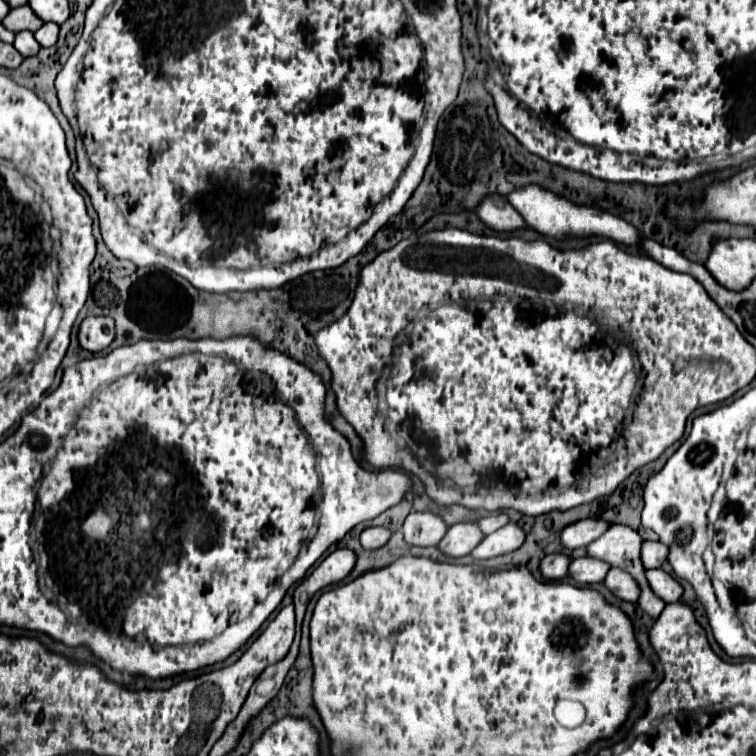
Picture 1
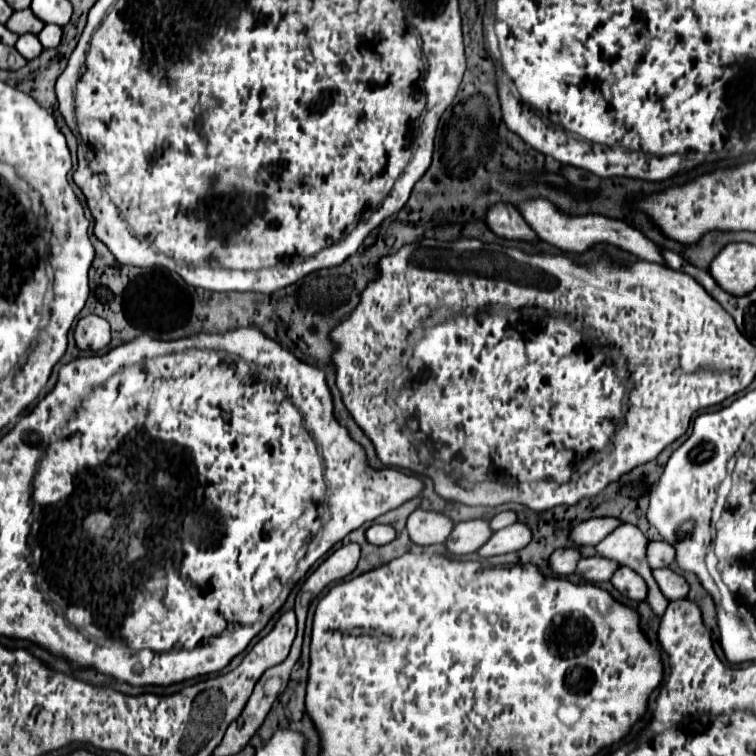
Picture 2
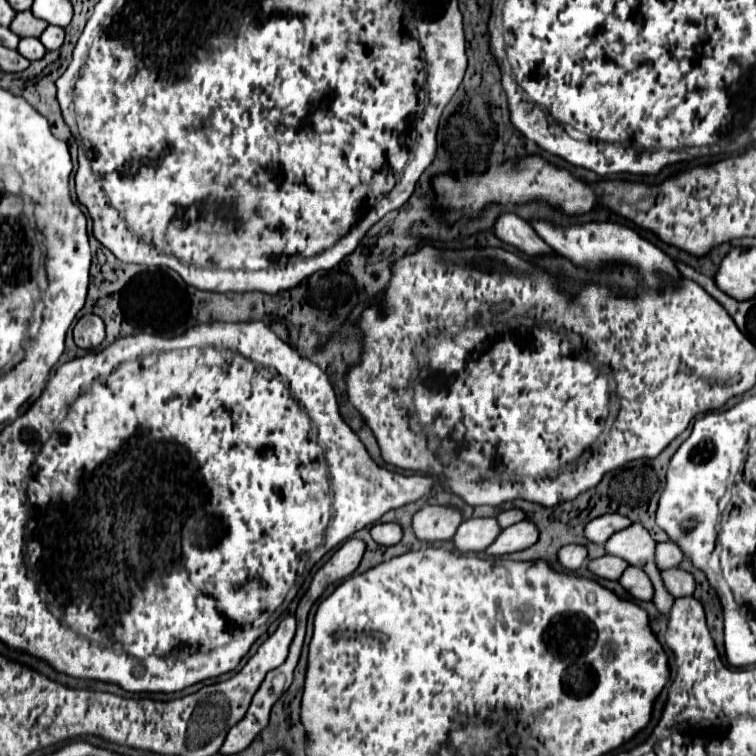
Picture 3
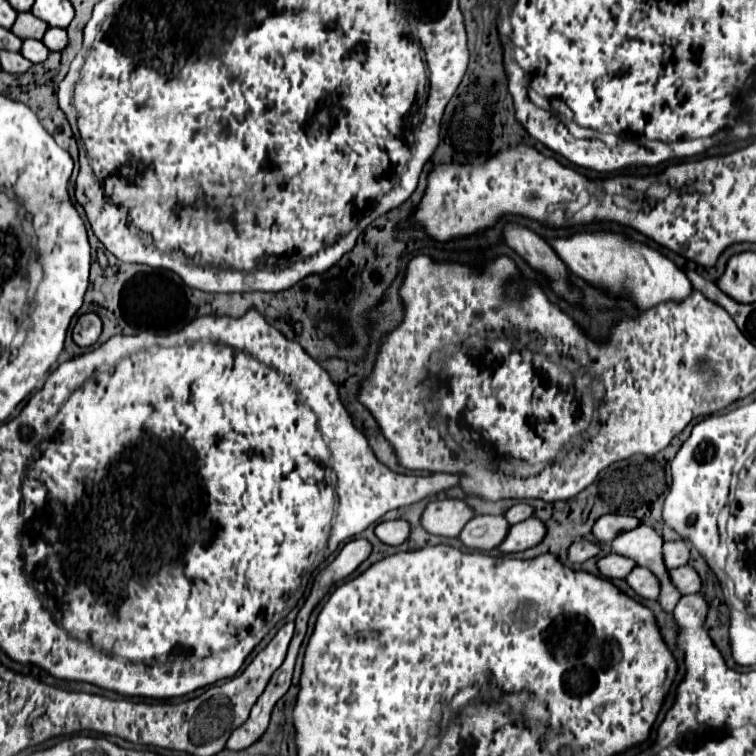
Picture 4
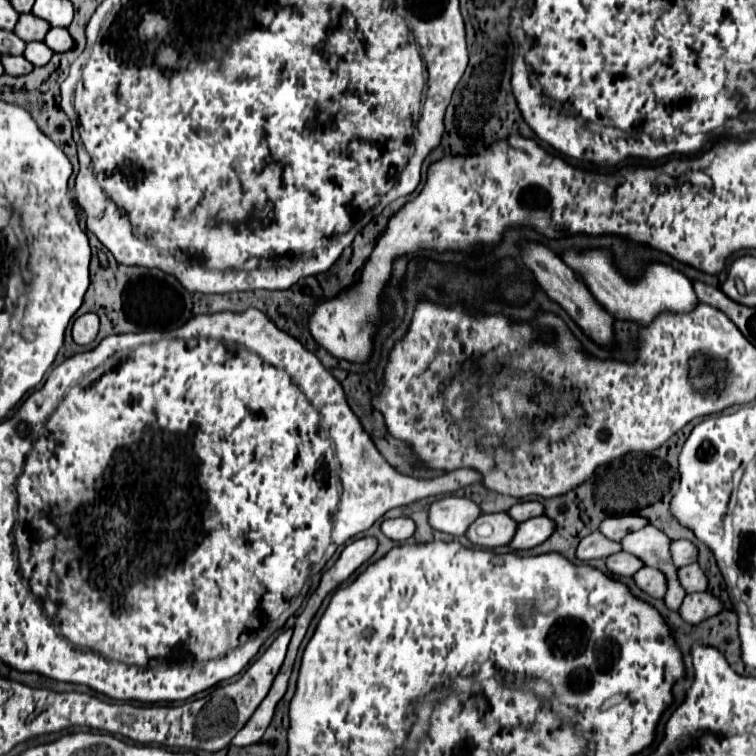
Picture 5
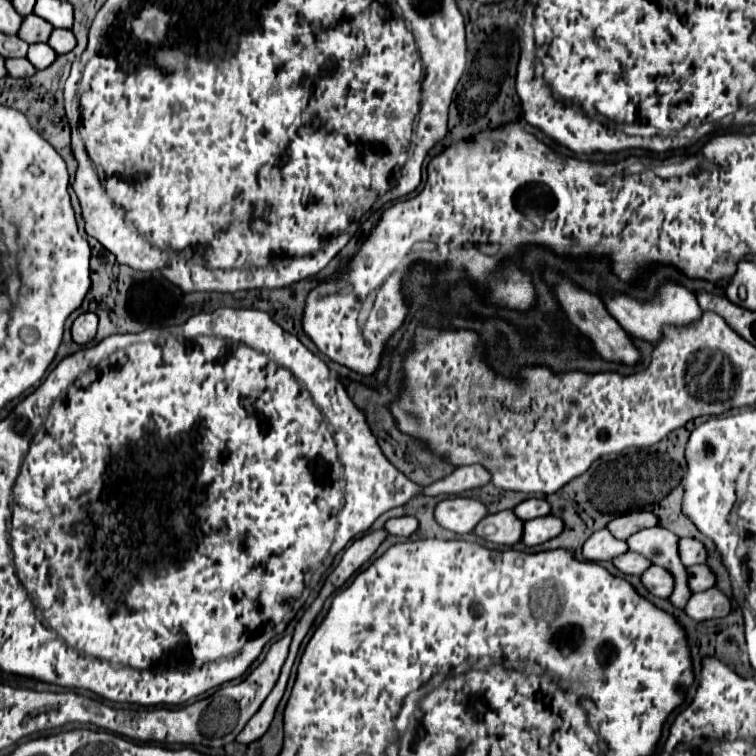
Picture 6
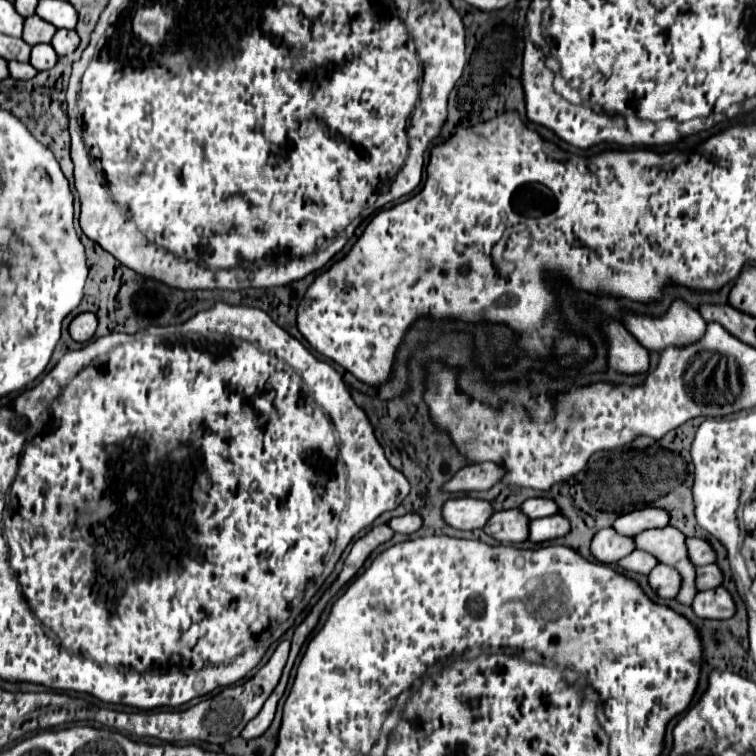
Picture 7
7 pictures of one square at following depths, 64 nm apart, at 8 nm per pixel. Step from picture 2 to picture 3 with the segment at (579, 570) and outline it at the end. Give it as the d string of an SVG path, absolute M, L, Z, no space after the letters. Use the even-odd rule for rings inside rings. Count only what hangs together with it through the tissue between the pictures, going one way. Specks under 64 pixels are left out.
M602 556L602 558L596 558L596 560L590 560L586 564L586 568L598 576L598 578L604 578L604 580L618 580L618 576L624 572L628 564L616 556Z

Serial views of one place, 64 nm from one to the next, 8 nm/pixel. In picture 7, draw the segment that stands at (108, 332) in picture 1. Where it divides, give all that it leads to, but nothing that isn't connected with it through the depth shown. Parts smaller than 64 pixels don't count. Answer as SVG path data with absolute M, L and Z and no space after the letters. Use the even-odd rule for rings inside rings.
M92 312L78 314L70 324L70 336L76 342L88 342L88 340L92 340L92 336L96 332L96 324L98 324L96 314L92 314Z

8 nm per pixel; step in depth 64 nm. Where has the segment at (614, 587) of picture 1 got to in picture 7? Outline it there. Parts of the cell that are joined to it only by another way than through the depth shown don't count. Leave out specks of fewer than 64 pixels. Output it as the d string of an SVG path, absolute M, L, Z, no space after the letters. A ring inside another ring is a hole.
M658 564L648 574L648 584L660 598L674 598L680 590L680 574L666 564Z

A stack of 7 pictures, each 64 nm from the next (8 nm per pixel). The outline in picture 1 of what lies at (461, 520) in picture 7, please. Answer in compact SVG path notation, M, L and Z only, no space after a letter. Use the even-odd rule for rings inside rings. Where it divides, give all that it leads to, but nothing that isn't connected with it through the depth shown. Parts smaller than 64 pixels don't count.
M412 512L402 524L404 540L410 546L436 546L446 534L446 524L432 512Z

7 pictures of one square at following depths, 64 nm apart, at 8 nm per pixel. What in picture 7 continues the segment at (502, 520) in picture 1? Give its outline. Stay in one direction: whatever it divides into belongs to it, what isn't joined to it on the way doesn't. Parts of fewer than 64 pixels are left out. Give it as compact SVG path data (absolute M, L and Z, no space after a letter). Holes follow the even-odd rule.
M530 498L530 500L526 500L526 502L520 506L520 510L522 510L530 520L534 520L534 518L544 518L544 516L556 514L556 512L558 512L558 506L556 506L554 500L550 500L550 498Z

